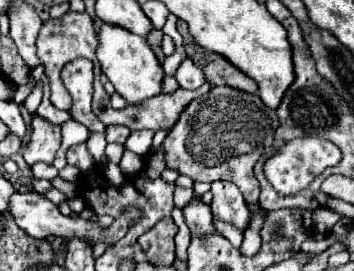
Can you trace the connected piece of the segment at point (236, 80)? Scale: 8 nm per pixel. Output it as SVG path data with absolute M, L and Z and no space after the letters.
M178 21L178 33L184 37L184 49L186 49L188 57L198 67L202 67L202 71L206 75L206 83L210 83L210 87L228 85L228 87L234 87L234 89L244 91L244 93L256 93L258 91L258 85L248 75L242 75L242 71L238 71L238 67L234 67L222 55L198 47L192 41L186 23Z

